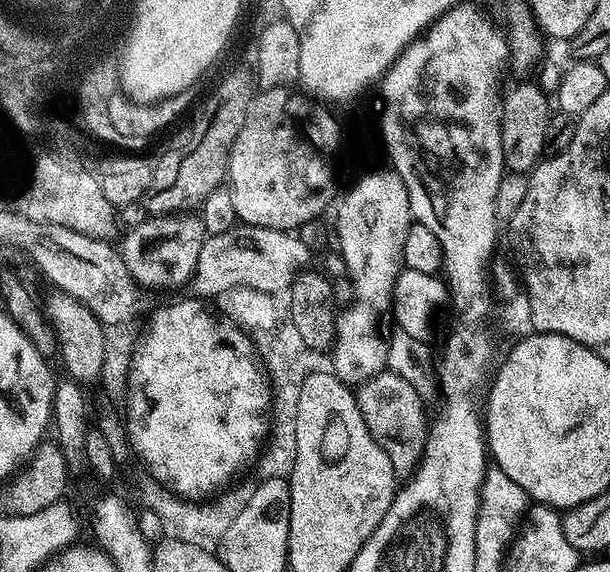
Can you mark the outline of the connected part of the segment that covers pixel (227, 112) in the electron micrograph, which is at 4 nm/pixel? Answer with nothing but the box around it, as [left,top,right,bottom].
[146,69,257,216]

